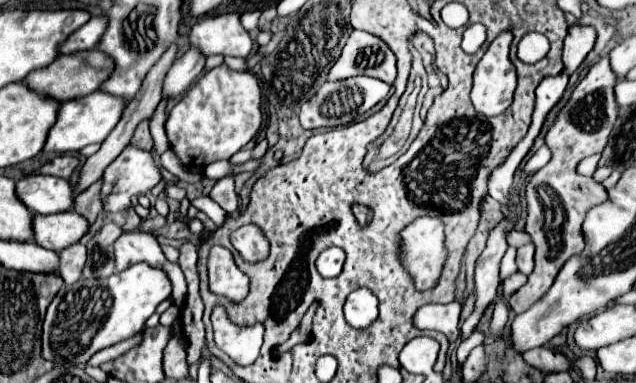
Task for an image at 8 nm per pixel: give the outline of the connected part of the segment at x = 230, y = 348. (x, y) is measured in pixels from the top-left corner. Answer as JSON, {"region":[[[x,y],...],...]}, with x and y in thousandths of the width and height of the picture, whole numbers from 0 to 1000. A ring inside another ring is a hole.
{"region":[[[347,796],[335,807],[332,841],[343,911],[349,911],[368,948],[396,953],[403,943],[412,906],[415,849],[406,843],[396,854],[374,854],[358,833]]]}

